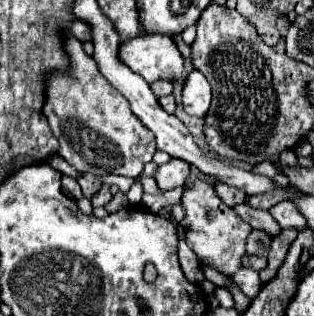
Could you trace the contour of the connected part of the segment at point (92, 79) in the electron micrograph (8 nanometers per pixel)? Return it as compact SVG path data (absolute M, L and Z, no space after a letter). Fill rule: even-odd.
M66 30L66 54L70 54L70 74L50 74L46 82L46 106L42 108L48 118L52 134L58 138L58 156L62 156L78 172L96 176L118 174L138 178L146 162L156 152L152 130L130 110L126 98L100 74L92 56L82 50L82 42Z

